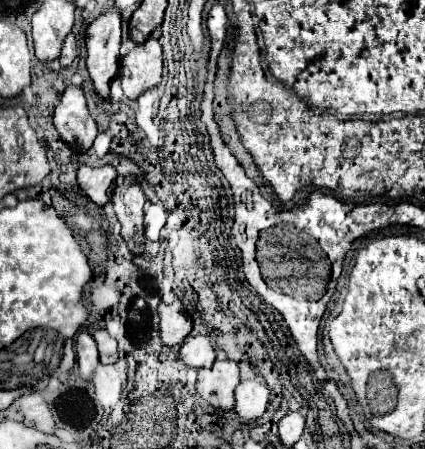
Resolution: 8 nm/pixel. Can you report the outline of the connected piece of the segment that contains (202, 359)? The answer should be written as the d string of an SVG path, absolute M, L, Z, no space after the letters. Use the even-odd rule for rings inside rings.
M203 335L187 337L179 349L177 359L193 369L211 367L215 361L215 349L213 349L209 337L203 337Z

